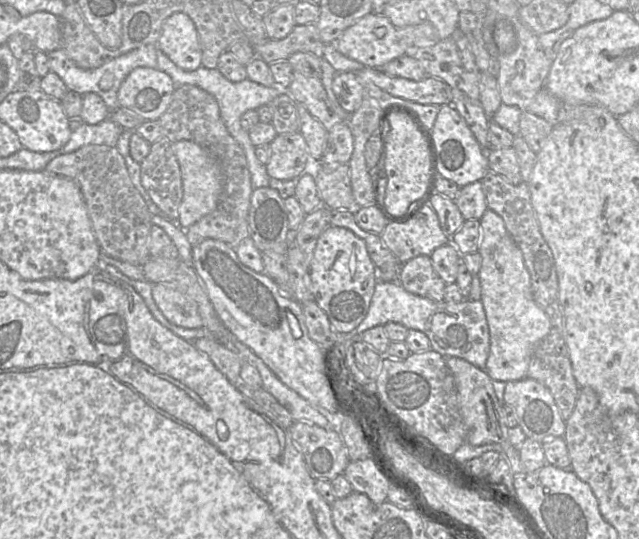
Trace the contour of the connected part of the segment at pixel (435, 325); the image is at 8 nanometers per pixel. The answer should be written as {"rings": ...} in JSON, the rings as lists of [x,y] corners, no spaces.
{"rings":[[[379,279],[375,285],[373,298],[364,320],[351,332],[347,334],[338,334],[342,343],[336,345],[340,347],[343,354],[346,353],[346,346],[354,345],[359,341],[359,336],[366,330],[375,326],[384,326],[386,323],[399,323],[406,328],[418,330],[426,334],[430,341],[430,349],[441,354],[445,358],[462,358],[478,368],[484,369],[490,351],[490,334],[487,319],[482,302],[465,299],[462,302],[453,303],[447,301],[434,301],[407,291],[399,282],[384,281]]]}

